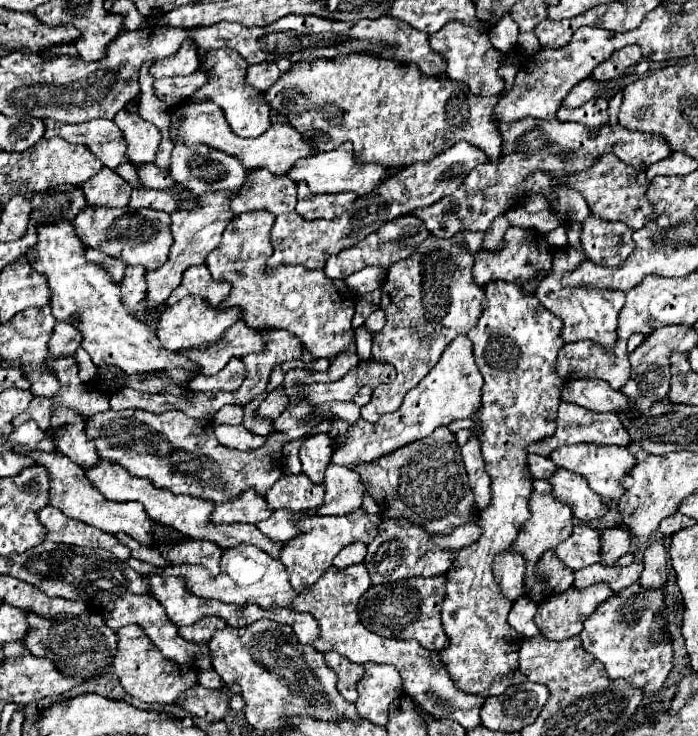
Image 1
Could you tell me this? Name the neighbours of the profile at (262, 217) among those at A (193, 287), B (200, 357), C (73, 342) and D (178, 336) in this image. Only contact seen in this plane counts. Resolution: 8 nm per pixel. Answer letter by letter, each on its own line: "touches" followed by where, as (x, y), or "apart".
A: touches (218, 280)
B: touches (249, 326)
C: apart
D: touches (231, 308)

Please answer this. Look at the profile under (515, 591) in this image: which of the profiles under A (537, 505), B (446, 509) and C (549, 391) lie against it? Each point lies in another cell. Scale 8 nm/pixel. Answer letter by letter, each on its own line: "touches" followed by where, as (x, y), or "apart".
A: touches (524, 566)
B: apart
C: touches (496, 577)

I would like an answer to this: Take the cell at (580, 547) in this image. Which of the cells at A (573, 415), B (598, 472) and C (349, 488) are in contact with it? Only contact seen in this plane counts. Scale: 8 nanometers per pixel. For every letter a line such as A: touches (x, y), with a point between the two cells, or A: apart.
A: apart
B: apart
C: apart

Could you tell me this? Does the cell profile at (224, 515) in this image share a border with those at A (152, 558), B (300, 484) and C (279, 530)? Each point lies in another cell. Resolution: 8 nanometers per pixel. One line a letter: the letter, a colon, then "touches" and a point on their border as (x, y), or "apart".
A: apart
B: touches (268, 504)
C: touches (265, 519)

